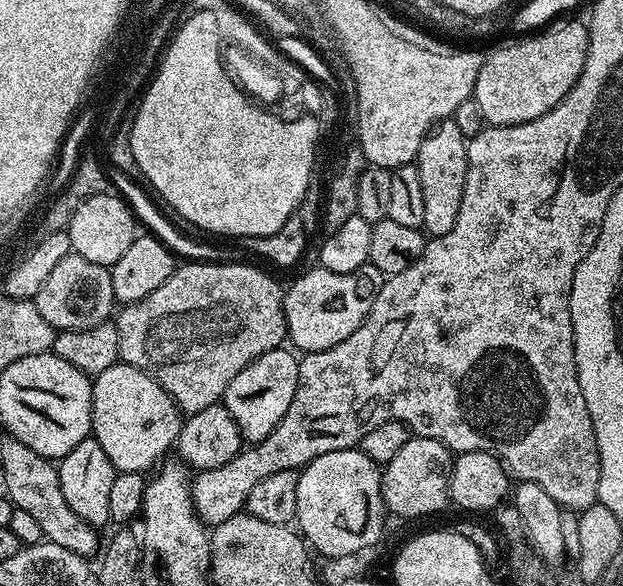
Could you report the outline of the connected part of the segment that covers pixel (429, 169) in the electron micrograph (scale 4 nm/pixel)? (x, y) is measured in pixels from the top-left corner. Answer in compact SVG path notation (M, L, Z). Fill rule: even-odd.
M450 117L441 119L422 141L415 161L418 181L422 181L422 201L426 201L426 214L422 216L423 230L429 236L450 233L450 229L454 229L454 221L458 221L458 209L462 205L467 164L466 137Z

